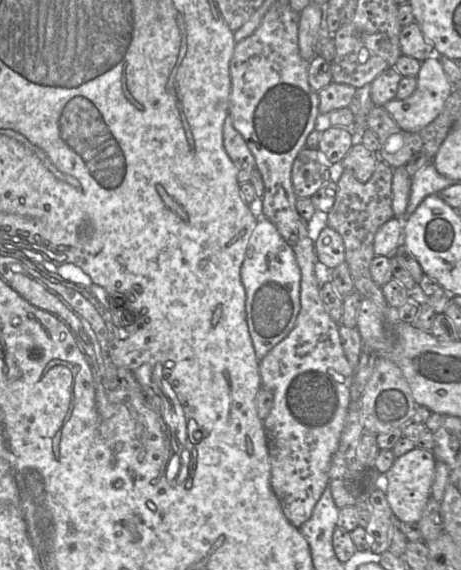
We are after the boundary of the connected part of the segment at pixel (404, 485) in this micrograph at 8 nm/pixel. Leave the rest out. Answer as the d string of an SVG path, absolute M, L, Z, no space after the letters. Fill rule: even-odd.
M415 447L395 458L385 473L388 484L386 498L394 515L402 523L418 523L423 510L432 495L436 458L433 452Z

